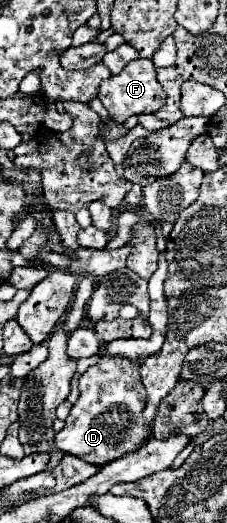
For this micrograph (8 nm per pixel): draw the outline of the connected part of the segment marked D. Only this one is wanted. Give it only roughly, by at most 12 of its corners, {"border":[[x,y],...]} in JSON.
{"border":[[104,355],[54,445],[104,465],[150,439],[140,365]]}

